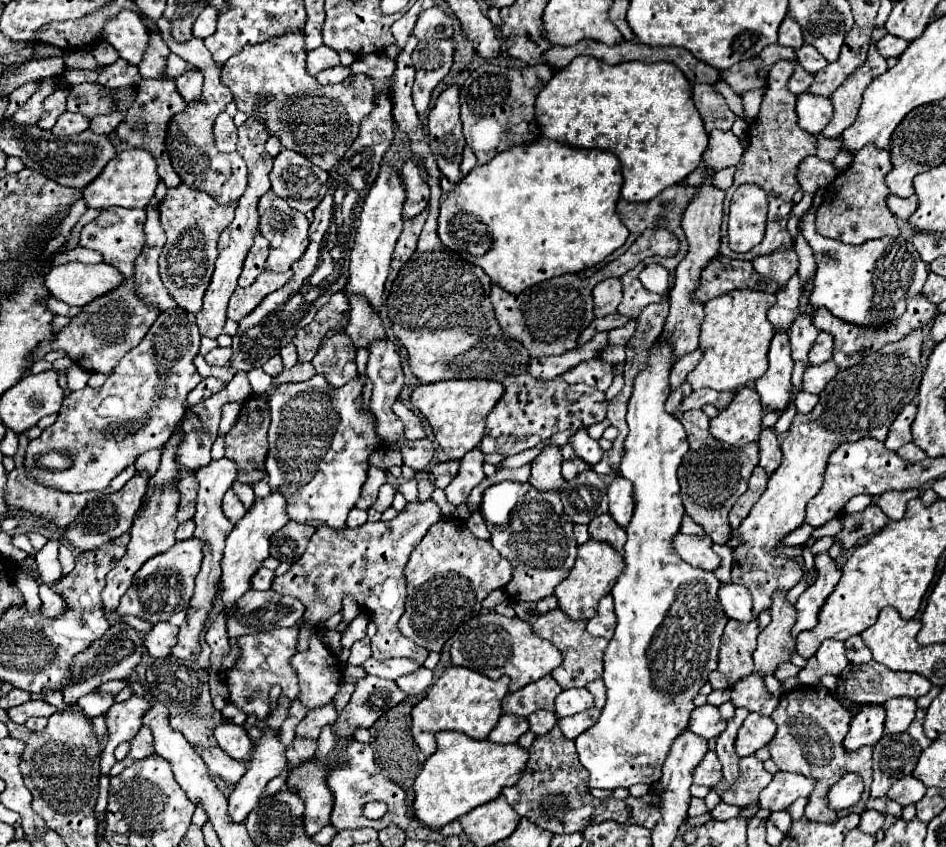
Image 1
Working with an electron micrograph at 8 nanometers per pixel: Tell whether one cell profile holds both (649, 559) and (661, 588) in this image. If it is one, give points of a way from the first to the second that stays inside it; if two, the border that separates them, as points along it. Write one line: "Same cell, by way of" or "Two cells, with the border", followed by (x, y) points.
Same cell, by way of (652, 571)

